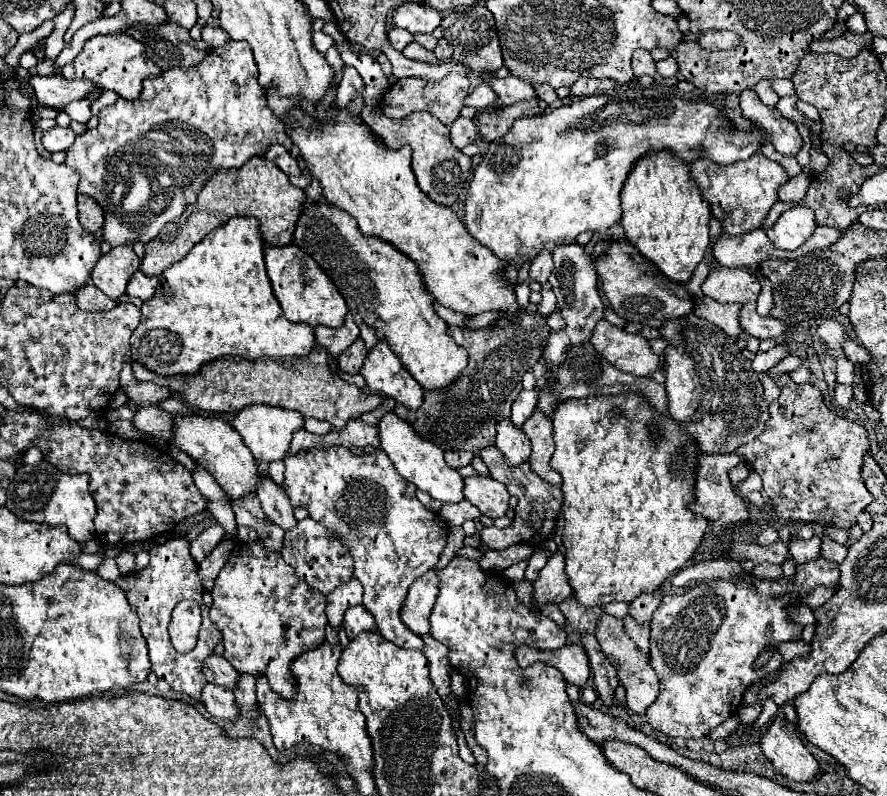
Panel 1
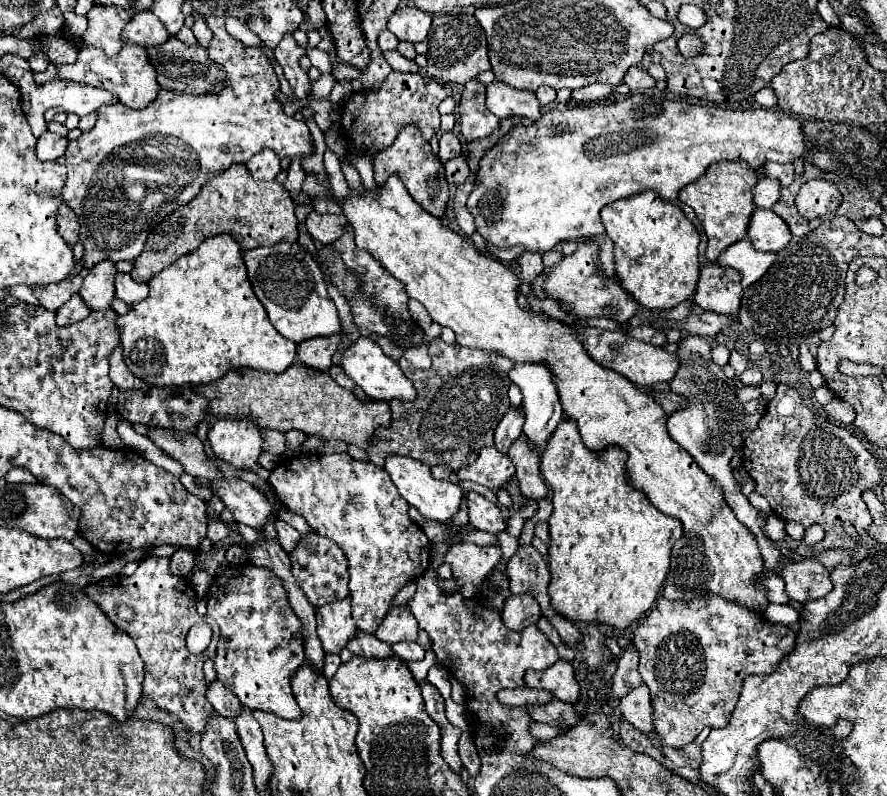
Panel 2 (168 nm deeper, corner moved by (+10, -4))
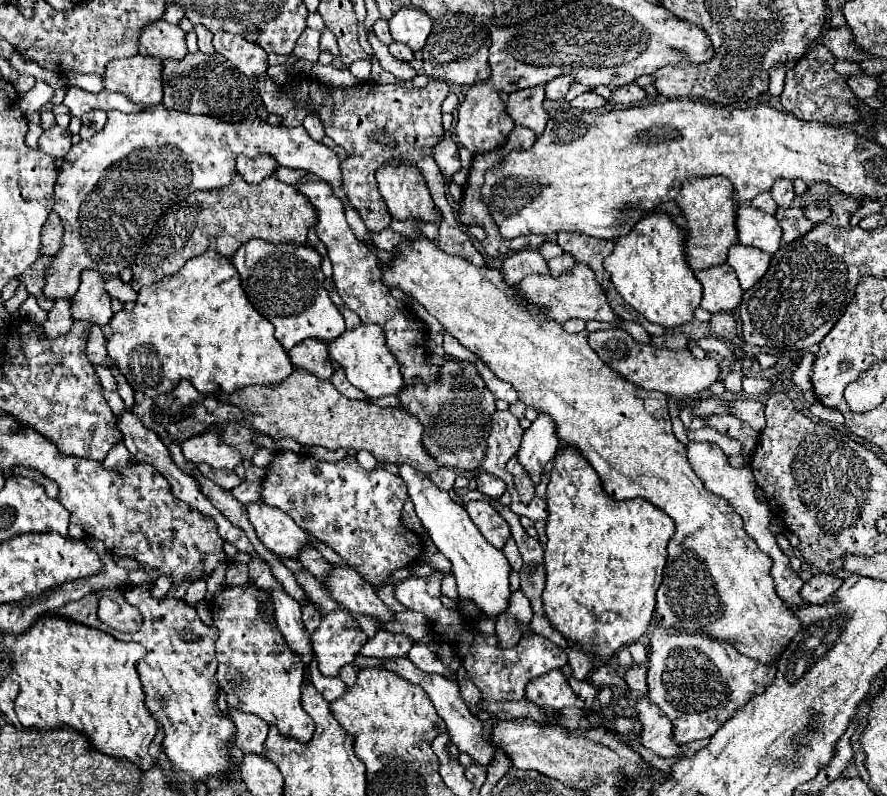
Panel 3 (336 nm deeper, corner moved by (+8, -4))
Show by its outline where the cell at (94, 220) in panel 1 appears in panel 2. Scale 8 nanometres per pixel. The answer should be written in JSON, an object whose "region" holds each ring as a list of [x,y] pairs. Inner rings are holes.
{"region":[[[62,203],[58,207],[58,231],[60,231],[60,235],[64,237],[66,243],[74,245],[78,241],[80,223],[78,223],[76,213],[70,207],[66,207],[66,203]]]}

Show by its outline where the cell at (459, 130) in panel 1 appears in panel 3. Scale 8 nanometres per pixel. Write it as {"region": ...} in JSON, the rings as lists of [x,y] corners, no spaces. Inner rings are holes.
{"region":[[[444,137],[432,151],[434,161],[438,163],[438,169],[444,177],[444,181],[452,181],[452,175],[460,171],[460,159],[458,159],[458,145],[450,139]]]}

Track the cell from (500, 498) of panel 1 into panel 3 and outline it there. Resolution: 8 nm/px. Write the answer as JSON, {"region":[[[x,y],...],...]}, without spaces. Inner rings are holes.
{"region":[[[470,501],[470,503],[466,503],[464,509],[468,511],[470,519],[480,529],[480,533],[486,537],[486,541],[492,543],[494,547],[502,549],[506,539],[510,537],[510,527],[498,515],[498,511],[492,505],[488,505],[486,501]]]}

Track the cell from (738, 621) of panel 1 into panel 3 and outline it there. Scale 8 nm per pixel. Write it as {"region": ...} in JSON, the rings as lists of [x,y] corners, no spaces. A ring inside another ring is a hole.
{"region":[[[656,625],[648,647],[648,697],[672,721],[678,745],[712,737],[752,695],[762,693],[776,675],[776,663],[756,663],[740,655],[734,645],[704,635],[672,633]]]}

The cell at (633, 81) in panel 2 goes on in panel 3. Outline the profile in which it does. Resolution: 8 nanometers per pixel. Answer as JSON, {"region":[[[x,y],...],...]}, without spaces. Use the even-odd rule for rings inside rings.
{"region":[[[630,83],[630,85],[618,87],[618,89],[612,93],[610,103],[612,103],[612,105],[624,105],[624,107],[630,107],[630,105],[640,103],[644,97],[646,97],[644,89],[638,87],[638,85],[634,85],[634,83]]]}

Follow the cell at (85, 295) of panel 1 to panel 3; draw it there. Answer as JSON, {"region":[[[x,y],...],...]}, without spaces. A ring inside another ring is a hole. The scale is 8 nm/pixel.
{"region":[[[58,299],[54,301],[54,307],[48,311],[48,319],[42,325],[42,331],[48,339],[54,339],[58,335],[64,335],[72,327],[72,317],[70,317],[70,299]]]}

